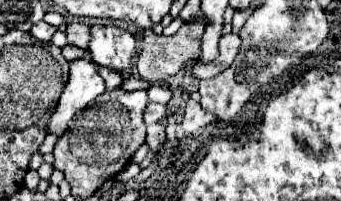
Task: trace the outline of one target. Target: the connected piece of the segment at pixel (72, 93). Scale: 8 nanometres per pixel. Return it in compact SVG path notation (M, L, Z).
M88 57L70 61L70 79L64 87L56 111L52 113L48 133L60 137L68 129L70 119L102 93L104 93L104 79L98 73L98 65Z

